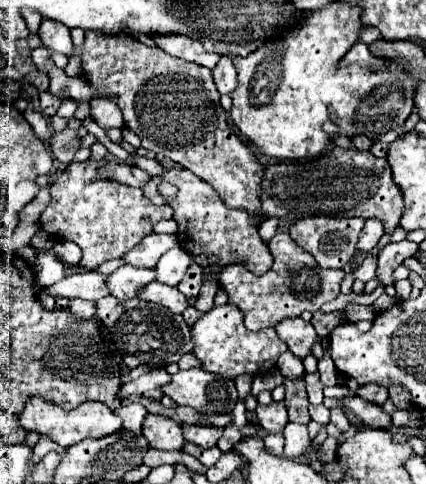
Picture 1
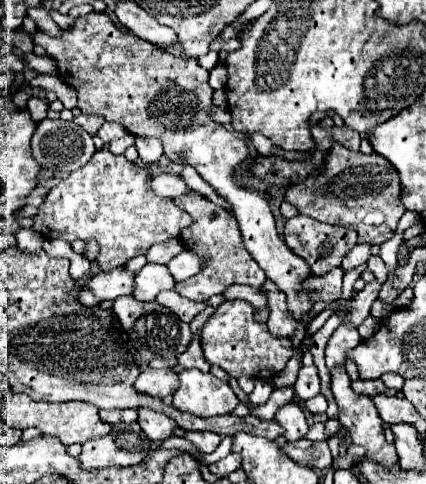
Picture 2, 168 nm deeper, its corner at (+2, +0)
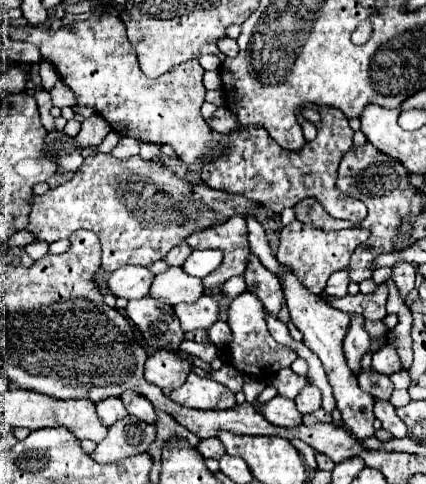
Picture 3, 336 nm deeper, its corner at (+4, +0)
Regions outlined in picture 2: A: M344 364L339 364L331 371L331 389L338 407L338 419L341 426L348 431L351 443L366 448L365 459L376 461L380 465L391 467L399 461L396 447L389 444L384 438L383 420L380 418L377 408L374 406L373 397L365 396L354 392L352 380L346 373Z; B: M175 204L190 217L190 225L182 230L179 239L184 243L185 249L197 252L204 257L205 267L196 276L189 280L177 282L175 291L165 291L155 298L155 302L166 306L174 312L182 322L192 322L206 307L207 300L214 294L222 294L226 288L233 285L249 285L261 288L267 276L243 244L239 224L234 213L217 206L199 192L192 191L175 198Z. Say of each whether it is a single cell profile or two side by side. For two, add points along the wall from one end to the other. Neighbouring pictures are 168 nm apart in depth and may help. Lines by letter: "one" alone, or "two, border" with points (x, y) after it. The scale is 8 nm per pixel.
A: one
B: two, border (175, 291), (177, 290), (190, 299), (206, 302)

